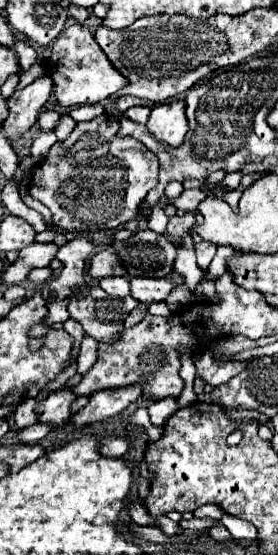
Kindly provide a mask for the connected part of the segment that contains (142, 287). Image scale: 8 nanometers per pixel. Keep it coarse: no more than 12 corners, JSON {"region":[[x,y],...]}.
{"region":[[165,278],[131,280],[131,296],[143,304],[169,296],[175,282]]}

